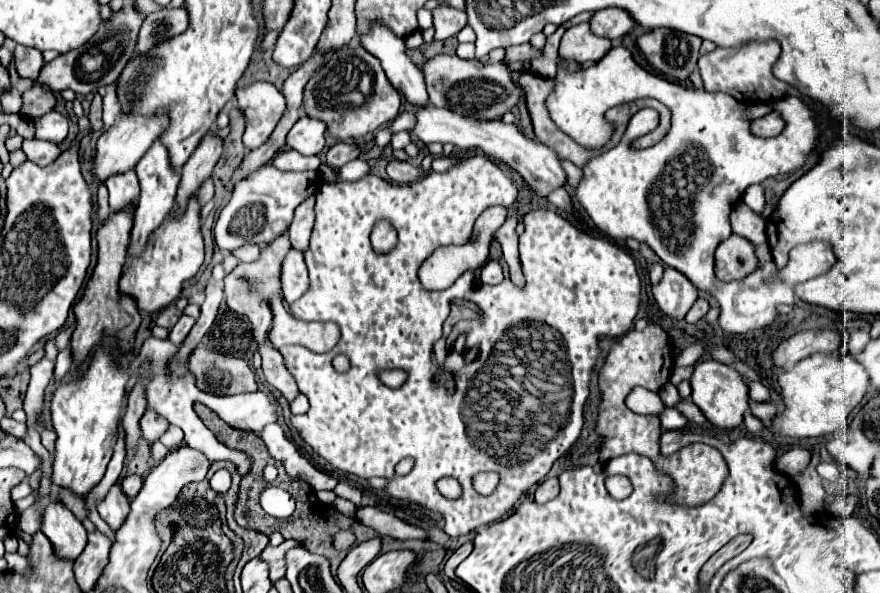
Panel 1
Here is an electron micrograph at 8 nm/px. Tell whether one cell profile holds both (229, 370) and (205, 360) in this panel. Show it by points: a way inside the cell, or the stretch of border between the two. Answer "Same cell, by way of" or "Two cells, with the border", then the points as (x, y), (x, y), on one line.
Same cell, by way of (219, 359)

